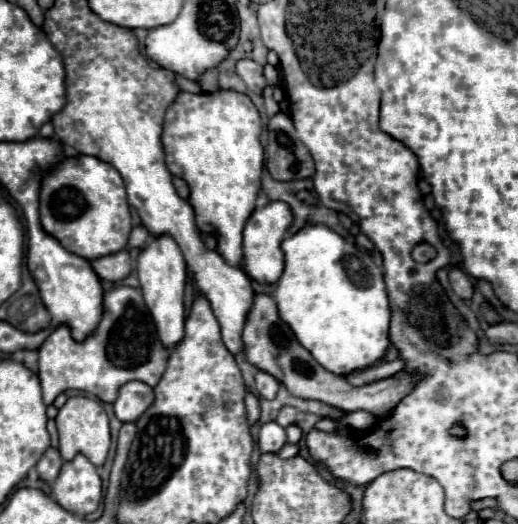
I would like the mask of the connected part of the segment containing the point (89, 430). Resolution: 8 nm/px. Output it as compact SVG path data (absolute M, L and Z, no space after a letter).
M83 395L69 397L67 403L59 409L55 423L57 423L57 431L59 431L59 453L65 461L73 459L77 453L83 453L97 467L105 463L107 451L111 445L111 435L109 435L107 413L99 405L99 401L83 397Z

